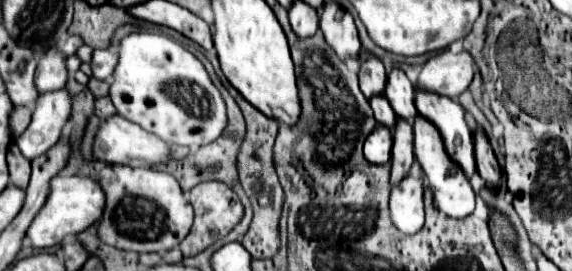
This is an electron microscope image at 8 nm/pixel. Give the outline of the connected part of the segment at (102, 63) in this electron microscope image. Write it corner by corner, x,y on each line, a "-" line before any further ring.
95,49
91,67
93,67
93,77
97,79
111,79
115,67
117,67
117,53
113,49

